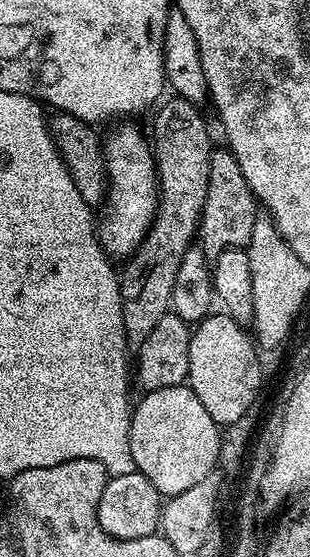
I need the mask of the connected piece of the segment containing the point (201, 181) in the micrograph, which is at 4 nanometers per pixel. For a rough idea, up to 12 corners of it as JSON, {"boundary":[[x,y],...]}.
{"boundary":[[157,108],[157,213],[119,280],[126,342],[169,314],[212,144],[201,108]]}

